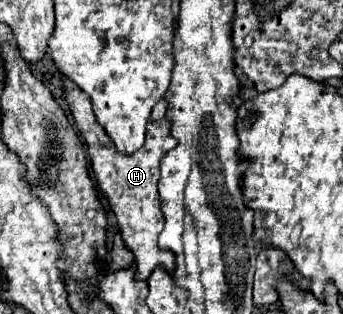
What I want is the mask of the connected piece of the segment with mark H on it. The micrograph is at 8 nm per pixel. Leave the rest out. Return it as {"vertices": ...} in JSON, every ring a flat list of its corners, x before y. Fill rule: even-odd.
{"vertices":[[64,80,64,88,68,94,66,102,72,110,76,128,88,146,88,156,92,162,98,190,104,194,104,198,110,204,110,210,116,214,118,230,120,230,120,236,122,236,126,248,134,254,136,280,148,280,156,268,164,268,168,274,172,274,174,256,162,256,162,248,158,246,158,236,160,236,162,224,164,224,160,196,158,196,160,160,168,150,172,150,178,144,176,138,170,134,170,120,164,118,158,122,150,122,144,146,138,152,134,152,132,156,124,156,122,152,116,152,112,148,112,140,108,140,108,134,96,122,88,96,84,96,84,92,80,92,78,88,72,88,72,84,68,84,66,80]]}

